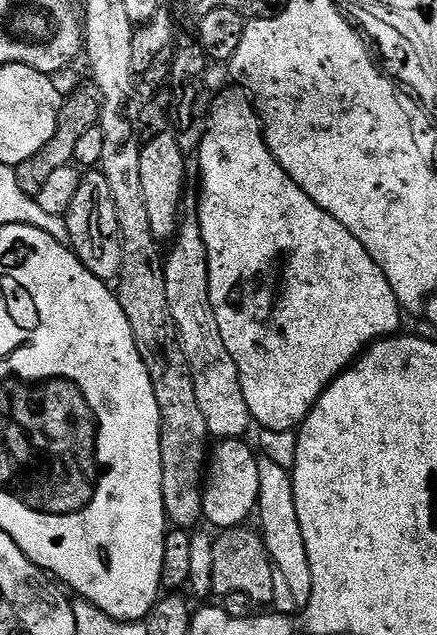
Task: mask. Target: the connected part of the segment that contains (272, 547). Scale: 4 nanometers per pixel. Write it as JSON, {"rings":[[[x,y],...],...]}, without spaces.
{"rings":[[[259,459],[260,469],[260,493],[257,506],[257,517],[259,515],[258,530],[263,536],[271,563],[275,567],[273,577],[273,604],[280,612],[294,612],[296,608],[302,609],[307,606],[309,597],[313,593],[313,573],[309,569],[309,553],[305,553],[305,537],[301,537],[301,521],[297,521],[297,505],[293,497],[293,481],[291,471],[283,468],[275,459]]]}

